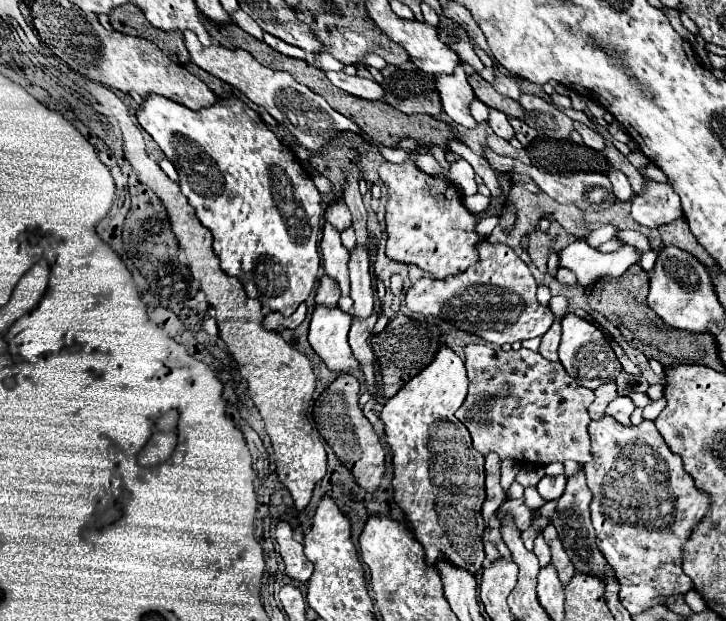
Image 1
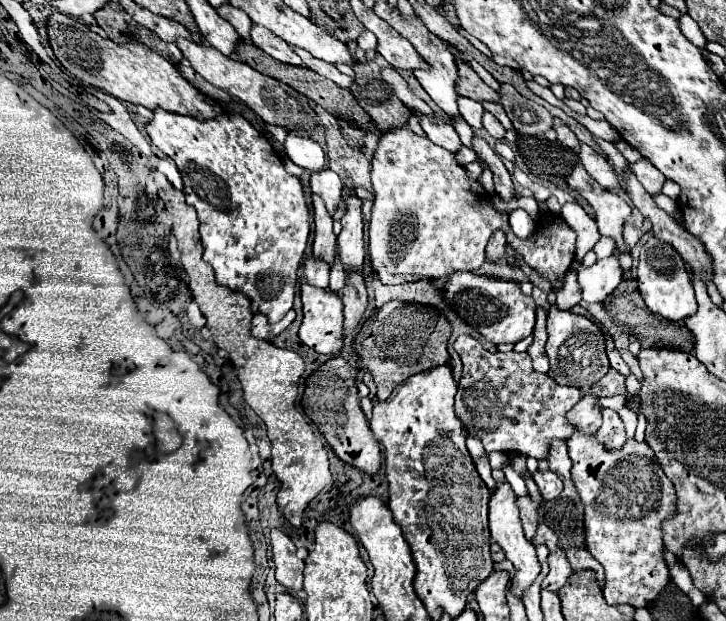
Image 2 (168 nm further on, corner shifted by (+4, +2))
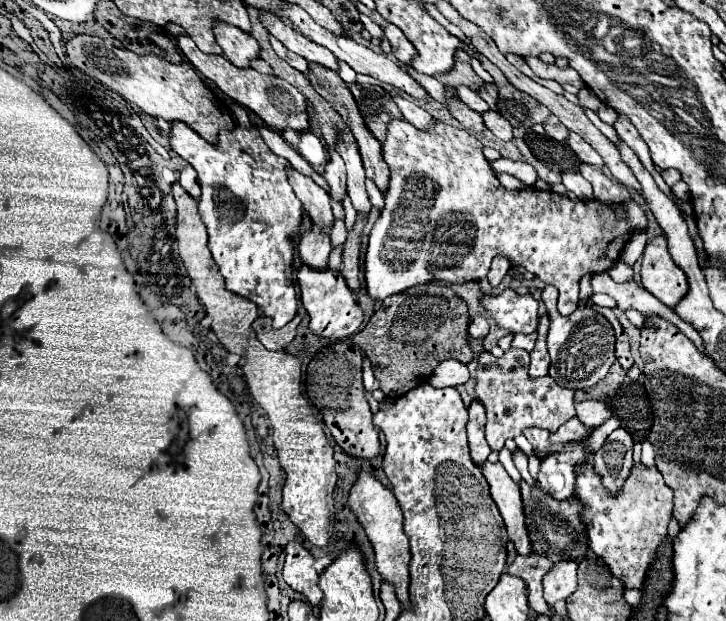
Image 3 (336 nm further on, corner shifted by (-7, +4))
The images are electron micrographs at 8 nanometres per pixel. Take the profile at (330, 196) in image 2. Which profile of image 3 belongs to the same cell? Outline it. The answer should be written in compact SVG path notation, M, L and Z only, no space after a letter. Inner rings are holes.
M328 147L328 163L324 169L324 179L330 185L330 197L334 201L342 201L344 193L346 193L346 169L344 169L344 161L342 157Z

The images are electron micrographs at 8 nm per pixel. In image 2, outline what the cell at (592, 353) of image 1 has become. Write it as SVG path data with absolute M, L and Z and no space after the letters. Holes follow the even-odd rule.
M551 307L547 313L547 333L549 333L549 339L547 339L545 353L551 363L549 375L559 385L575 385L587 391L611 369L605 353L605 337L591 319L583 315L575 315L571 311L559 311L557 307Z

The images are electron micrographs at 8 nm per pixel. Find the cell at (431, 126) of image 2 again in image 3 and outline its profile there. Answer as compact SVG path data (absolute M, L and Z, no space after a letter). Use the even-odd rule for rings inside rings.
M394 97L394 103L398 105L398 109L402 111L404 121L412 123L416 129L426 129L432 121L436 121L426 109L422 109L418 103L402 99L402 97Z

